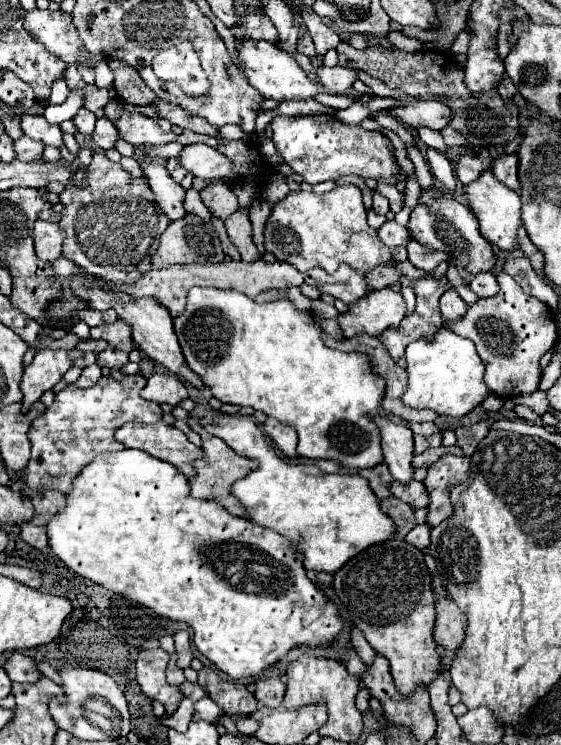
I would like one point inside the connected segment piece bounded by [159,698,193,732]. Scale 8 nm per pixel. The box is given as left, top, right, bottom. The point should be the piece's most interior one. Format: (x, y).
(180, 720)

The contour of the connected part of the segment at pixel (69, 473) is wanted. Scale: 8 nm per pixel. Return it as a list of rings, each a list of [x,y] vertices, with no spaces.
[[[141,374],[125,376],[121,382],[111,376],[101,376],[91,388],[81,390],[69,384],[65,390],[55,394],[53,404],[43,416],[33,420],[29,428],[31,460],[25,468],[25,484],[29,484],[33,492],[45,492],[45,488],[53,488],[65,494],[73,484],[73,476],[77,476],[85,464],[91,464],[97,454],[123,450],[123,446],[115,440],[117,428],[121,428],[125,422],[153,424],[161,420],[161,406],[139,396],[145,384],[147,380]]]

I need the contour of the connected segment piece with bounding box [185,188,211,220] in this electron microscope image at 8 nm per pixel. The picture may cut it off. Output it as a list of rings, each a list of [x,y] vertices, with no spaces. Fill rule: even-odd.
[[[187,190],[187,198],[185,198],[185,210],[189,212],[189,214],[195,214],[195,216],[199,216],[199,218],[203,218],[203,220],[211,220],[211,214],[207,212],[207,206],[201,202],[201,196],[199,196],[199,192],[197,190]]]

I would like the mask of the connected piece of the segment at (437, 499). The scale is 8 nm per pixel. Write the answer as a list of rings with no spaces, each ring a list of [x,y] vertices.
[[[443,456],[427,470],[425,488],[429,492],[429,518],[427,524],[439,526],[443,520],[447,520],[453,514],[453,506],[449,502],[451,484],[457,486],[465,480],[469,480],[469,456]]]

